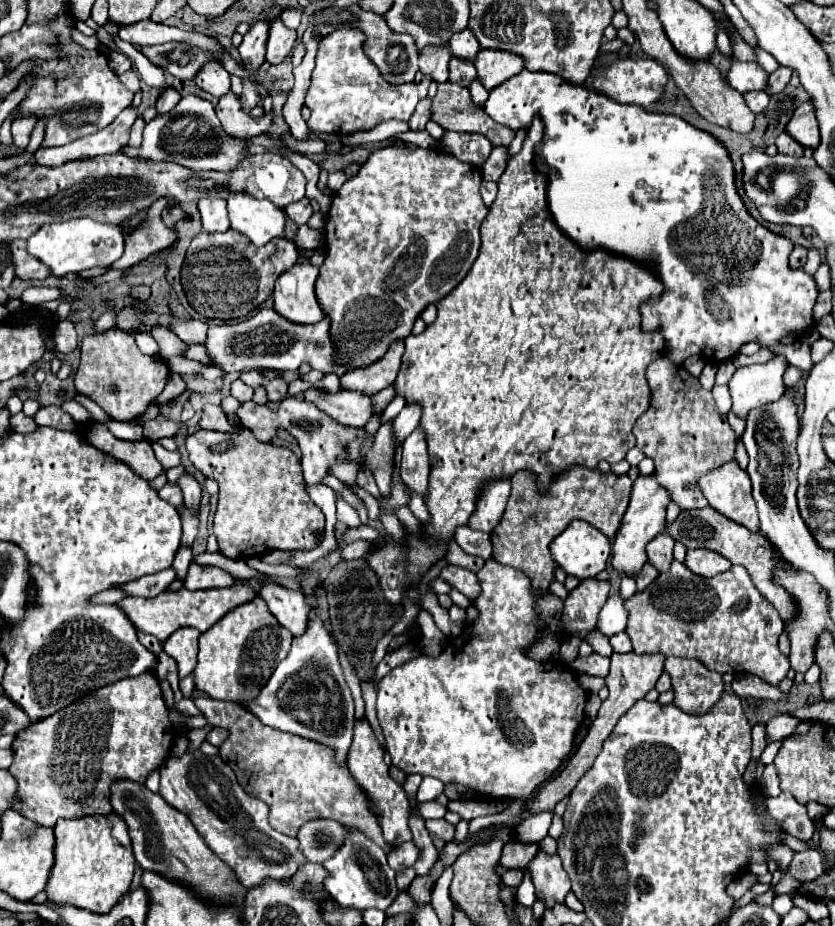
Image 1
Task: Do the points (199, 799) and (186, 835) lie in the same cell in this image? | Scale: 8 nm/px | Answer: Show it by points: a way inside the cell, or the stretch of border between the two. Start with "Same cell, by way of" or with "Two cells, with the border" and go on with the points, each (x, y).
Two cells, with the border (159, 792), (169, 805), (182, 811), (189, 817), (194, 828), (209, 846), (209, 849), (221, 861), (224, 861), (233, 869), (239, 883)

